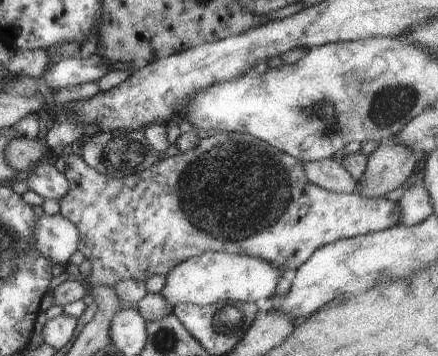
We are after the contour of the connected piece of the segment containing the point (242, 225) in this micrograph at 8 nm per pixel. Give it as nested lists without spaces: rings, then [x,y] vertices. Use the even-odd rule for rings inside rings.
[[[216,132],[214,135],[200,138],[198,145],[192,149],[178,152],[175,156],[164,157],[152,164],[148,169],[130,174],[121,178],[113,178],[94,171],[84,160],[75,154],[68,156],[57,156],[52,160],[54,167],[67,179],[68,189],[66,193],[57,199],[59,204],[59,214],[71,221],[78,230],[77,250],[90,263],[90,274],[88,275],[87,287],[108,286],[112,287],[117,281],[131,279],[132,281],[145,282],[150,275],[166,275],[170,269],[181,261],[189,257],[197,256],[205,251],[226,252],[227,254],[242,254],[253,258],[260,258],[270,262],[275,268],[280,268],[286,274],[292,274],[293,271],[305,262],[311,253],[323,245],[332,243],[336,240],[359,236],[370,232],[379,232],[380,230],[392,227],[399,221],[399,207],[395,202],[380,196],[379,198],[365,198],[358,193],[334,193],[313,183],[310,183],[303,172],[303,165],[295,157],[278,151],[275,147],[267,144],[265,141],[254,139],[250,134],[238,132]]]

